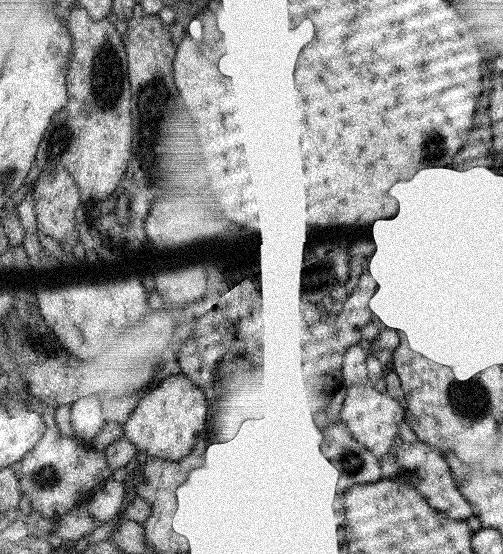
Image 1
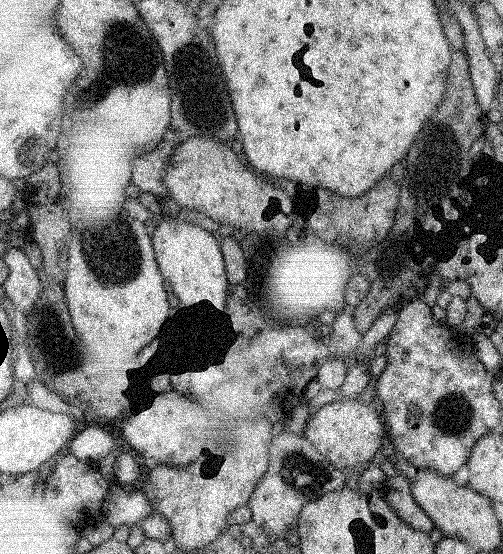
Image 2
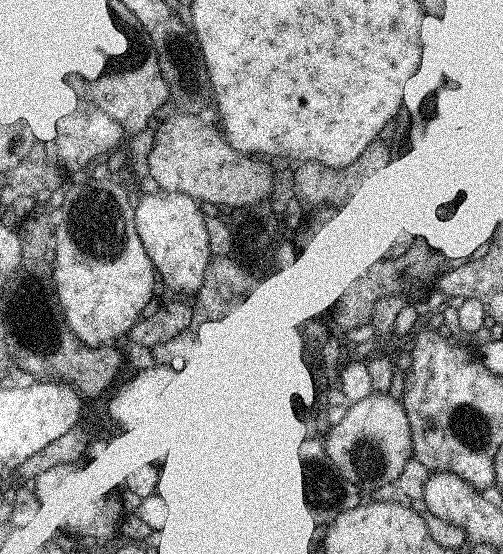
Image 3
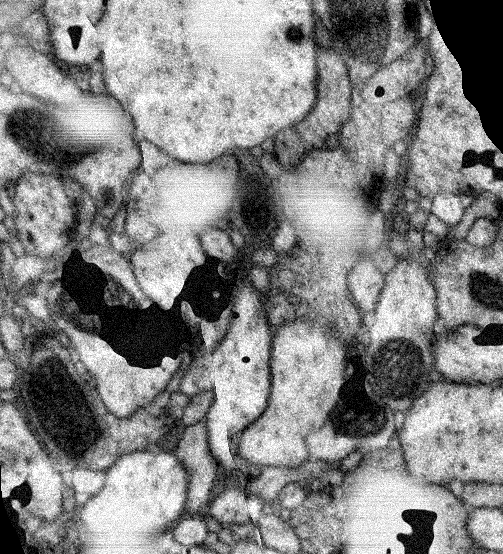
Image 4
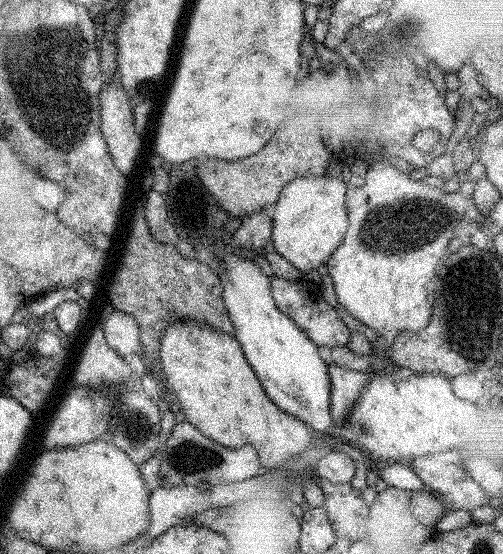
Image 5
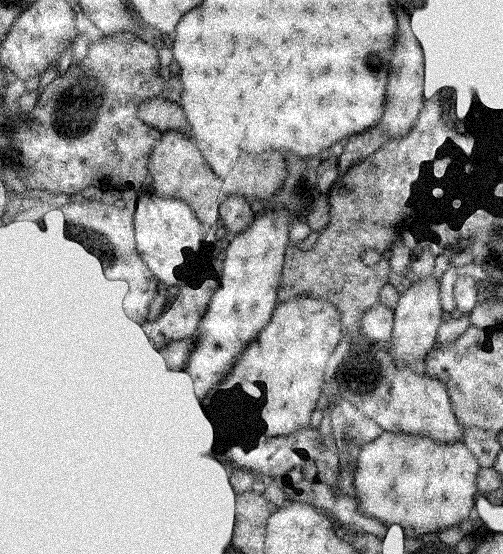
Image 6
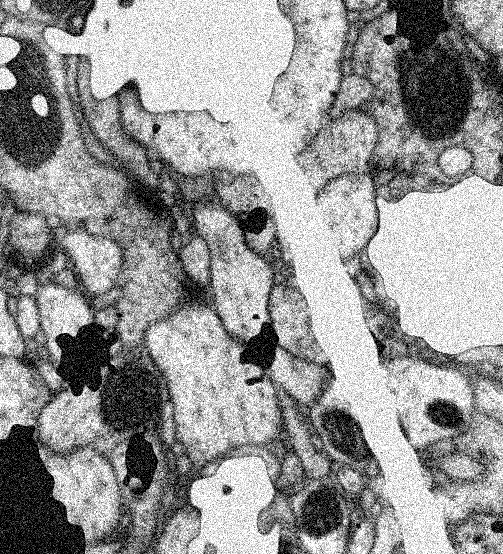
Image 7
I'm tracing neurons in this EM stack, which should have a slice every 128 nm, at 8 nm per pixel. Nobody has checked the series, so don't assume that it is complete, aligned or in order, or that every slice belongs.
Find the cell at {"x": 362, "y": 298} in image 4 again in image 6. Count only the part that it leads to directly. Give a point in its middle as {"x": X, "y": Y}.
{"x": 376, "y": 323}

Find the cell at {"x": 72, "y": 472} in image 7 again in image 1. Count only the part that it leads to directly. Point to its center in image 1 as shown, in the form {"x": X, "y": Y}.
{"x": 398, "y": 547}

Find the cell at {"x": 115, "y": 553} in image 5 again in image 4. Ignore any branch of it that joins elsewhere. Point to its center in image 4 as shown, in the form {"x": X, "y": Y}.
{"x": 475, "y": 495}

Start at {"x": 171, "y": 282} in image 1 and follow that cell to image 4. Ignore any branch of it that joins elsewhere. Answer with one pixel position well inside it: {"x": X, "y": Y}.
{"x": 169, "y": 270}

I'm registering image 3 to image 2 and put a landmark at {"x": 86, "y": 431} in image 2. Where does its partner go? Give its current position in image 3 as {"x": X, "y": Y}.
{"x": 75, "y": 418}

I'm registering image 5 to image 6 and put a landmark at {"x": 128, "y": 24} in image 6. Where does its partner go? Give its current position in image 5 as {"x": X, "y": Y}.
{"x": 357, "y": 3}

